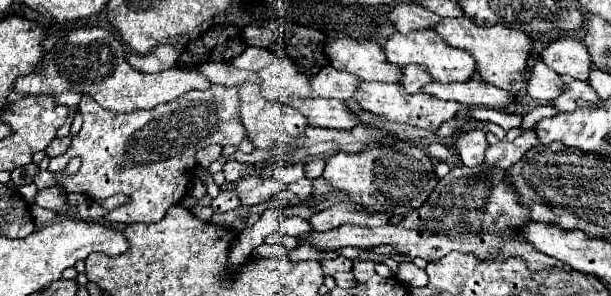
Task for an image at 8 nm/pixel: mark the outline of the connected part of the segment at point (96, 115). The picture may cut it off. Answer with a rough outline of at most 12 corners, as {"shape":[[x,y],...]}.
{"shape":[[213,84],[139,112],[79,102],[49,160],[63,192],[131,196],[109,224],[159,222],[195,152],[239,146],[239,88]]}

